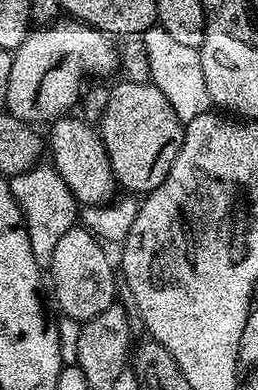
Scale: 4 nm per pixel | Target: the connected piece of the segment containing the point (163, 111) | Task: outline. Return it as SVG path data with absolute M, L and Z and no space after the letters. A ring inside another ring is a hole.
M128 80L109 91L109 101L98 123L100 137L104 139L110 166L116 175L117 185L125 193L153 192L166 178L174 158L184 141L185 121L174 114L174 106L166 102L166 94L150 82L139 84Z

